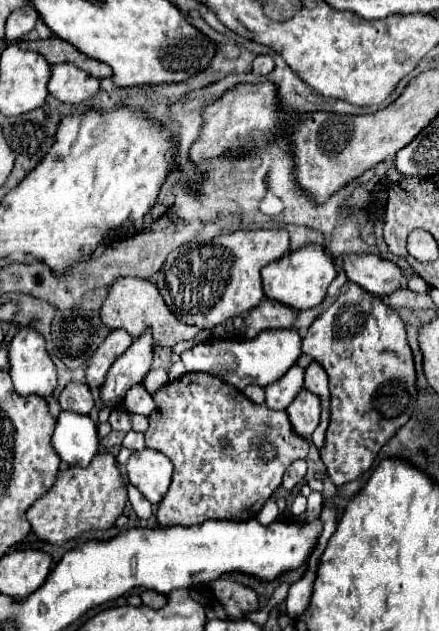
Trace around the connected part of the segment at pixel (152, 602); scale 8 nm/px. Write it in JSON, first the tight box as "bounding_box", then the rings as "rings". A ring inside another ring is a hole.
{"bounding_box":[140,590,166,608],"rings":[[[144,590],[140,594],[140,598],[142,598],[144,606],[148,606],[148,608],[162,608],[166,604],[166,596],[160,592],[154,592],[154,590]]]}

